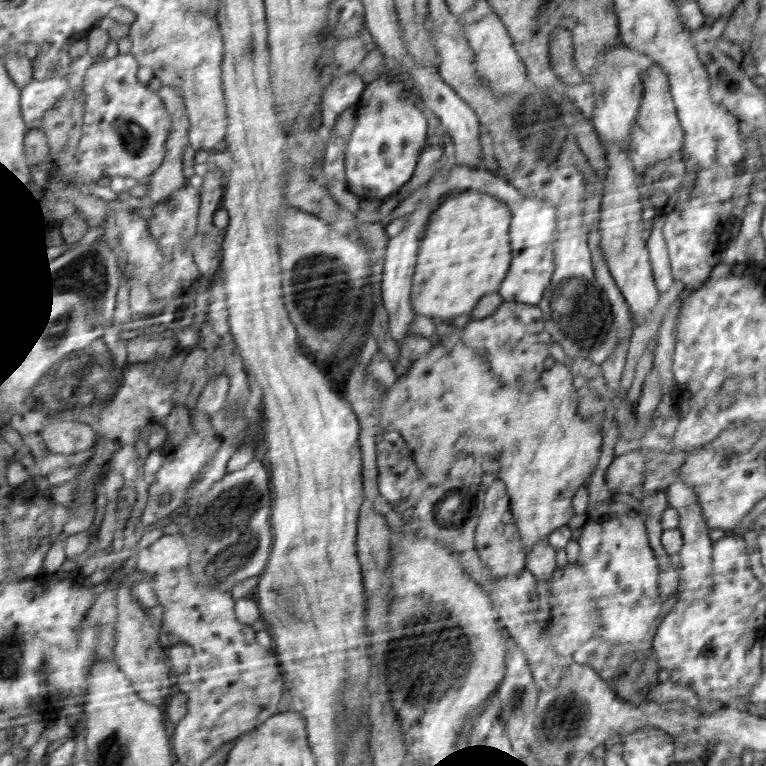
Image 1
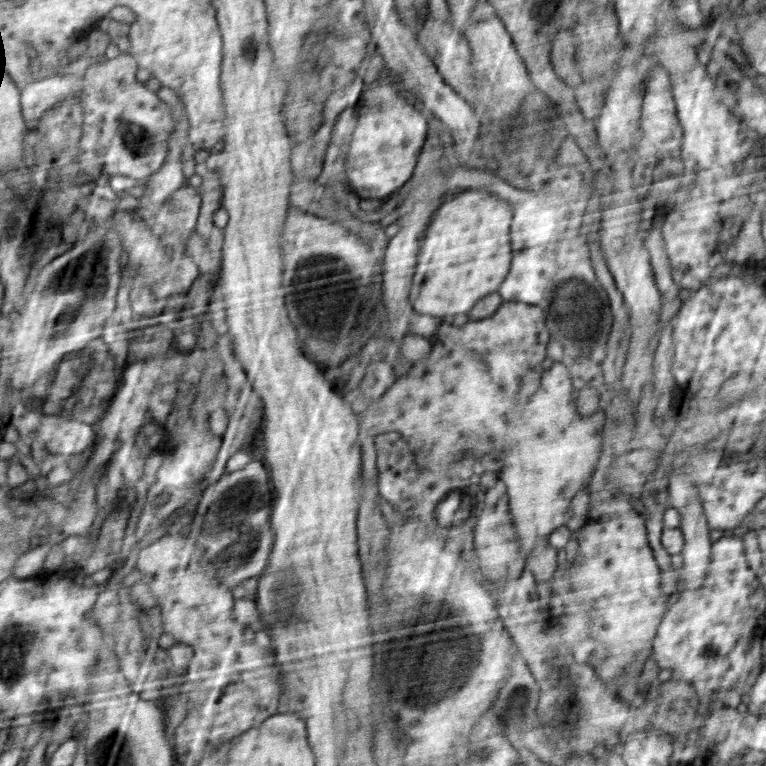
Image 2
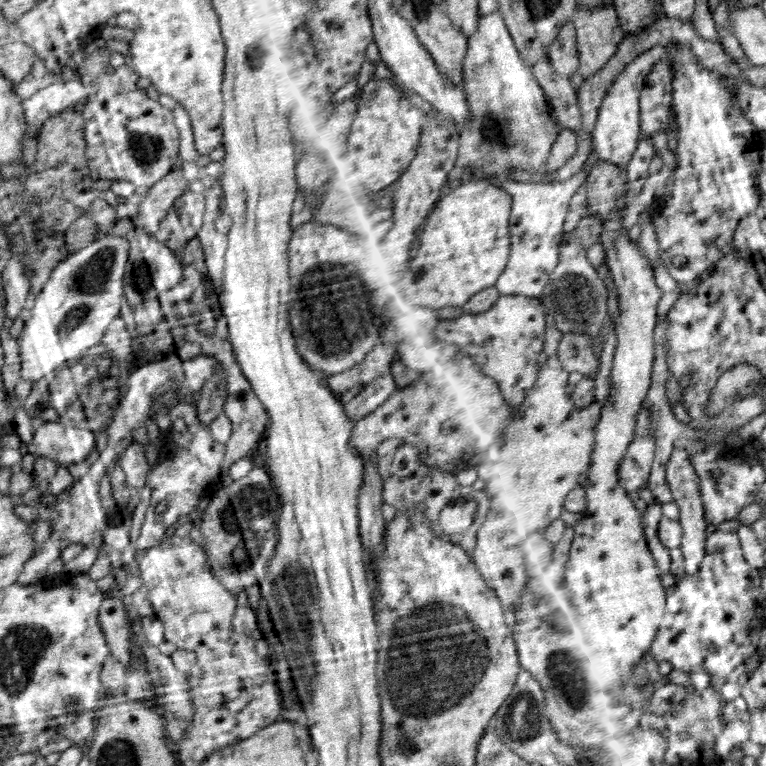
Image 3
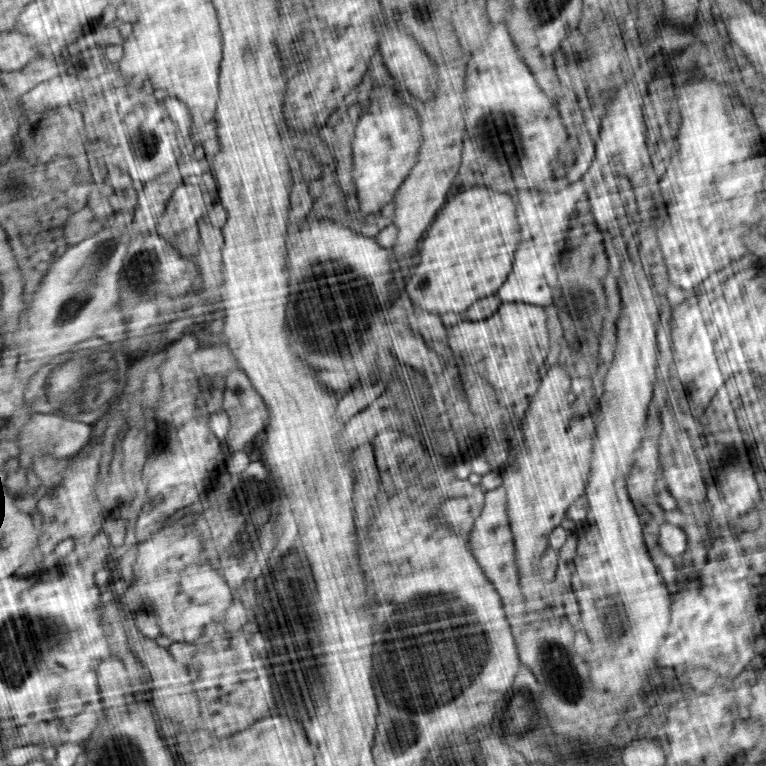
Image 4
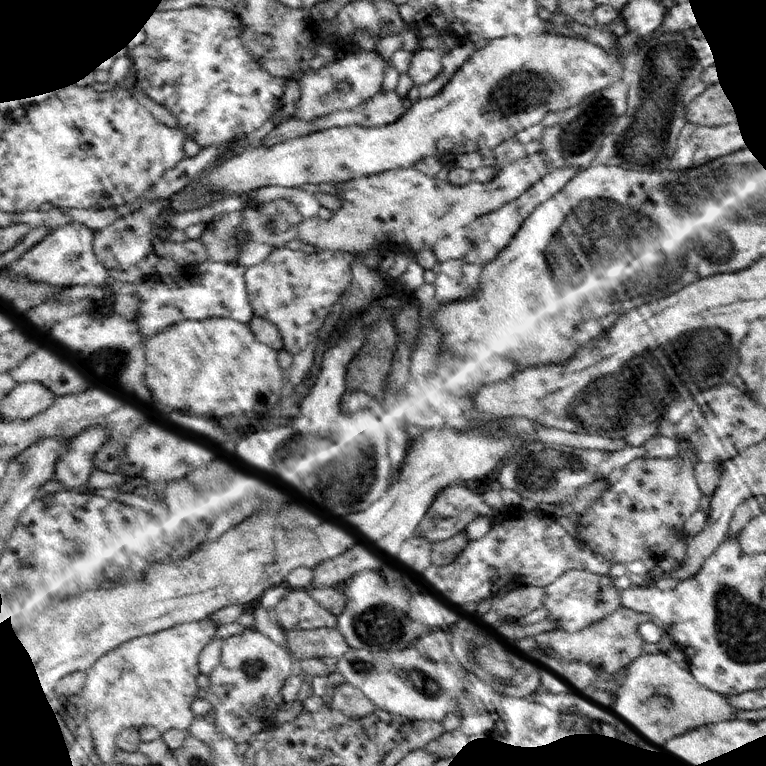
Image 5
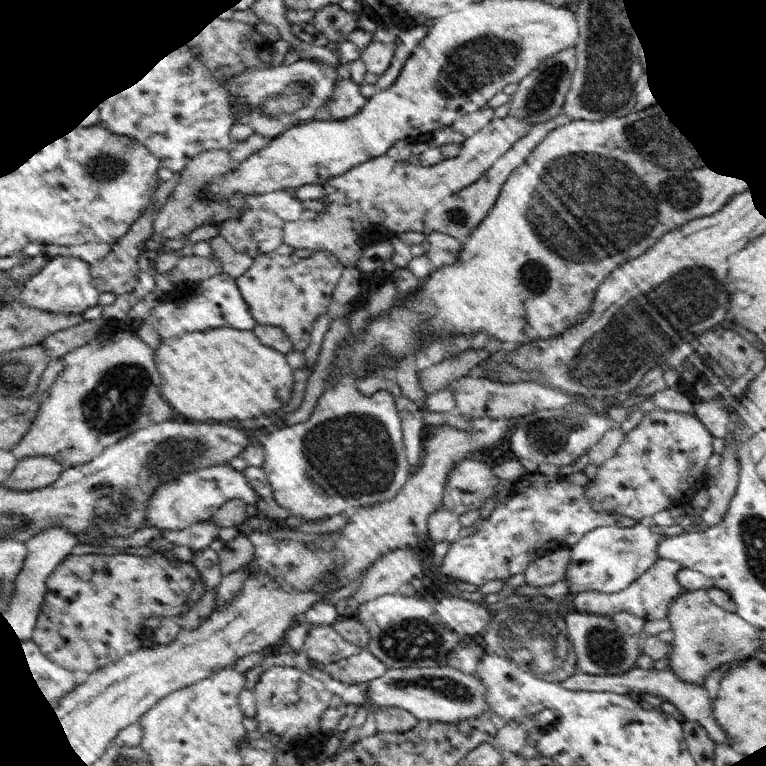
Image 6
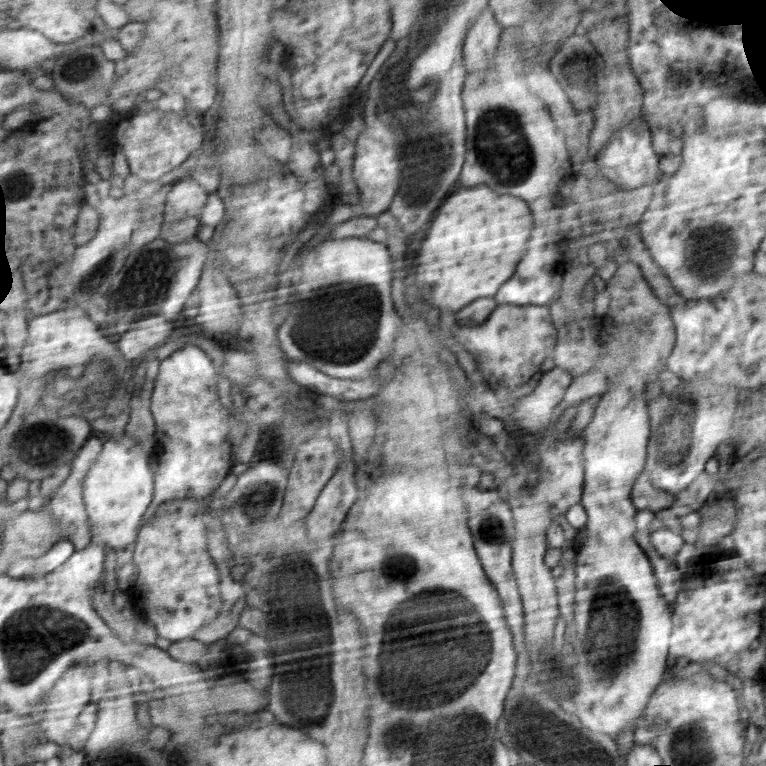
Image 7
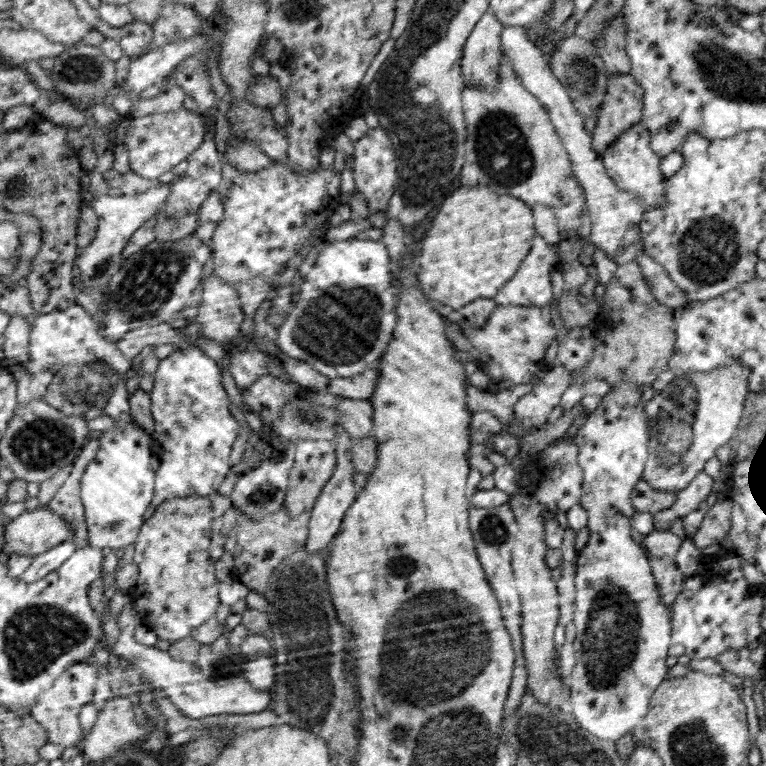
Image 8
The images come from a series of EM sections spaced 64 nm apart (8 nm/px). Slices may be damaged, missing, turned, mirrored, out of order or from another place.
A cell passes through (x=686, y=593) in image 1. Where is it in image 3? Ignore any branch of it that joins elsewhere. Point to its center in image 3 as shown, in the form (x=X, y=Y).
(x=682, y=479)

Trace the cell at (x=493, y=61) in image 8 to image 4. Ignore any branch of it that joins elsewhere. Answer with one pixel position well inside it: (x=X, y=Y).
(x=471, y=27)

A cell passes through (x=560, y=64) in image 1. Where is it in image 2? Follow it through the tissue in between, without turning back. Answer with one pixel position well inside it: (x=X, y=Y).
(x=565, y=62)

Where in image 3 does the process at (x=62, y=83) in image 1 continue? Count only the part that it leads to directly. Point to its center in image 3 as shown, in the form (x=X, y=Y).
(x=40, y=109)

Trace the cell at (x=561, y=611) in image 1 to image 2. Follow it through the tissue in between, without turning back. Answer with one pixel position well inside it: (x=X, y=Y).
(x=575, y=625)

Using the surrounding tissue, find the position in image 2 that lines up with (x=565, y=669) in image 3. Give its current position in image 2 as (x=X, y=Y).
(x=561, y=663)

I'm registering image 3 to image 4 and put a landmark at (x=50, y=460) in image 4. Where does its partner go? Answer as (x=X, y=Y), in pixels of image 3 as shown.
(x=53, y=467)

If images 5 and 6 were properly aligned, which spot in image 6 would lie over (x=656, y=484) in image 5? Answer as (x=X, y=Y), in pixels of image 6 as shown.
(x=667, y=434)

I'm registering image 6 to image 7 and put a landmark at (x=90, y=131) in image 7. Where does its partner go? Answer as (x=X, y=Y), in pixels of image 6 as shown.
(x=311, y=763)

